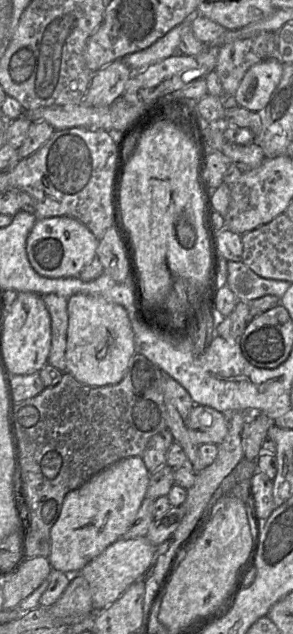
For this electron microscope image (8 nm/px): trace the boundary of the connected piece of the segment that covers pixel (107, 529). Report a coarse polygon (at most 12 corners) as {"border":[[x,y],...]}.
{"border":[[142,457],[69,492],[51,568],[79,573],[122,538],[146,498]]}

